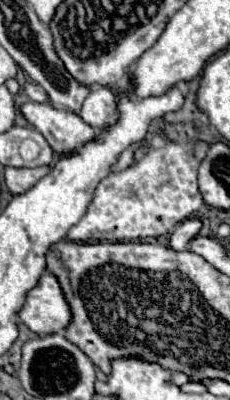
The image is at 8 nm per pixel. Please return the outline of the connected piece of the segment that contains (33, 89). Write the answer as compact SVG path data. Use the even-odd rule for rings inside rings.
M27 83L25 93L27 93L27 97L31 101L37 101L37 103L47 103L49 101L49 97L45 95L45 89L41 85L37 85L37 83Z

